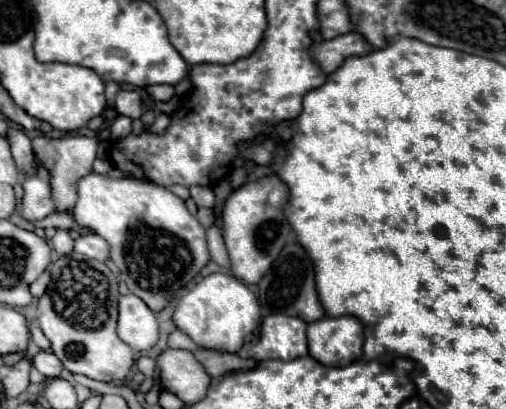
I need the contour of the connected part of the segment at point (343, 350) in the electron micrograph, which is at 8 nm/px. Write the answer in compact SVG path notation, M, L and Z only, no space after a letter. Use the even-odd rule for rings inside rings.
M327 316L307 326L309 354L325 366L347 366L363 356L363 336L359 318Z

